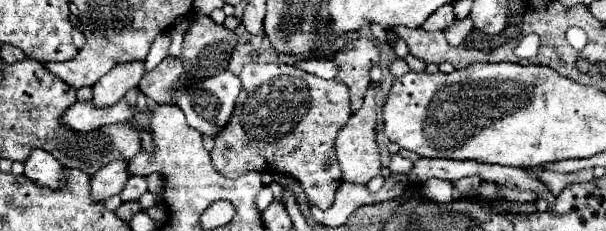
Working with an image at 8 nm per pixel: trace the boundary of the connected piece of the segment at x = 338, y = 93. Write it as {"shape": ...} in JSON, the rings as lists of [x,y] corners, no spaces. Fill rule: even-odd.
{"shape":[[[248,63],[240,73],[240,81],[242,91],[238,95],[234,115],[224,131],[216,135],[216,145],[210,153],[216,171],[224,177],[238,177],[250,171],[292,175],[304,187],[310,203],[320,209],[328,209],[340,185],[340,167],[334,155],[334,141],[338,131],[348,123],[348,117],[352,115],[348,87],[336,79],[326,81],[286,63]]]}

